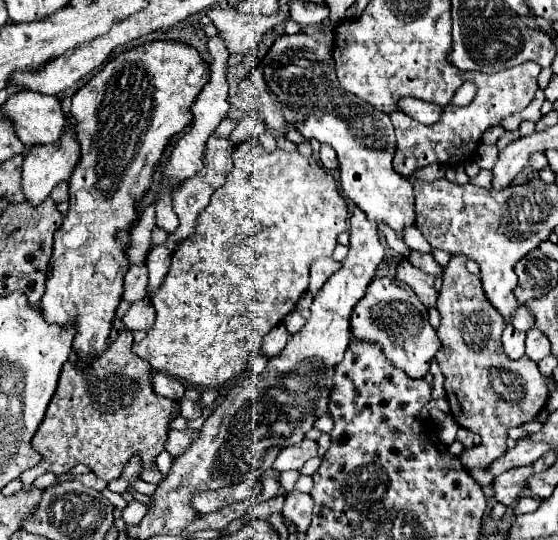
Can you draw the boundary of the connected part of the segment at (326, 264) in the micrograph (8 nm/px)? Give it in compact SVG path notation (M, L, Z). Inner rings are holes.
M332 257L316 259L316 261L310 265L310 287L308 287L308 291L310 291L312 295L316 295L316 293L322 289L322 285L326 283L326 279L328 279L332 273L336 273L338 269L340 269L340 263L334 261Z

